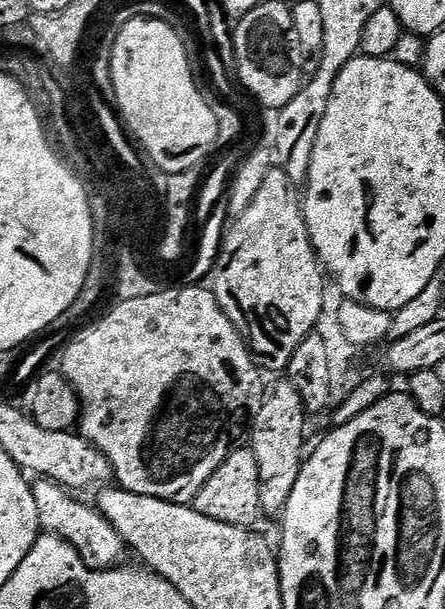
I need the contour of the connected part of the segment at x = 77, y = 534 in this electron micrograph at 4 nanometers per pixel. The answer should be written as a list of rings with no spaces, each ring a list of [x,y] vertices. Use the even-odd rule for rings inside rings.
[[[36,479],[31,484],[33,502],[37,502],[37,514],[39,526],[44,533],[52,537],[69,542],[79,551],[79,556],[84,564],[88,564],[93,570],[106,570],[114,568],[125,553],[123,540],[117,534],[108,520],[99,512],[98,507],[82,504],[78,495],[72,494],[56,480]]]

